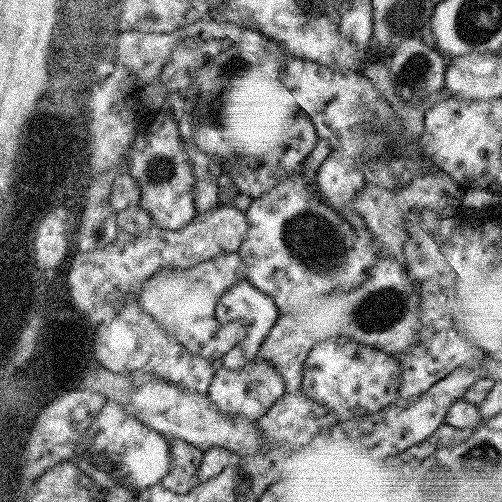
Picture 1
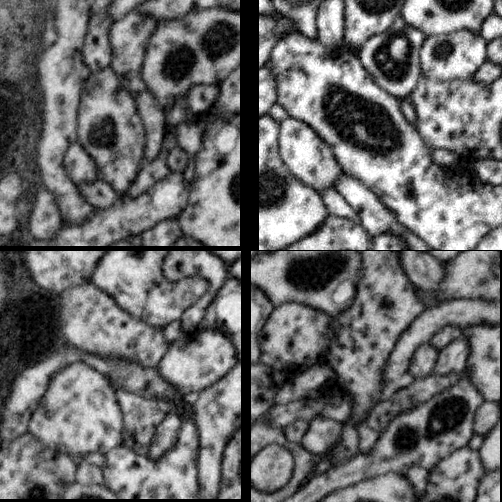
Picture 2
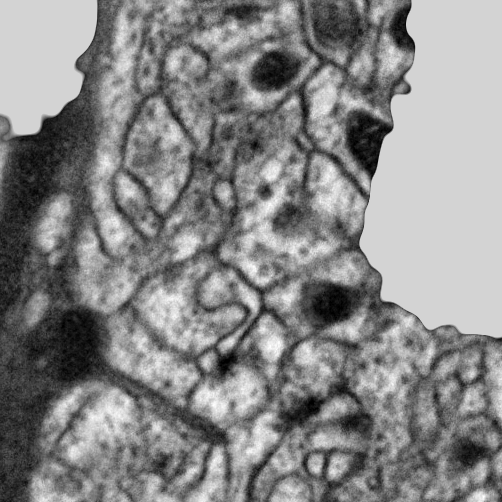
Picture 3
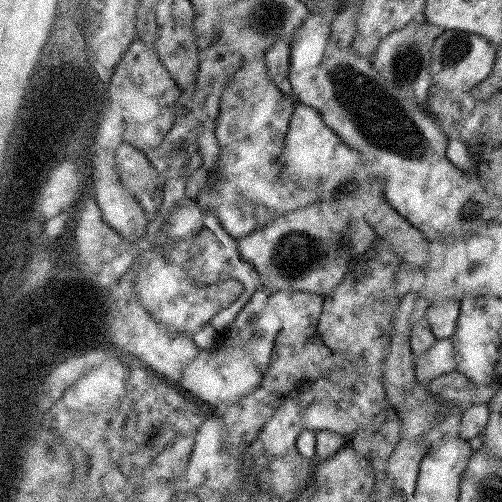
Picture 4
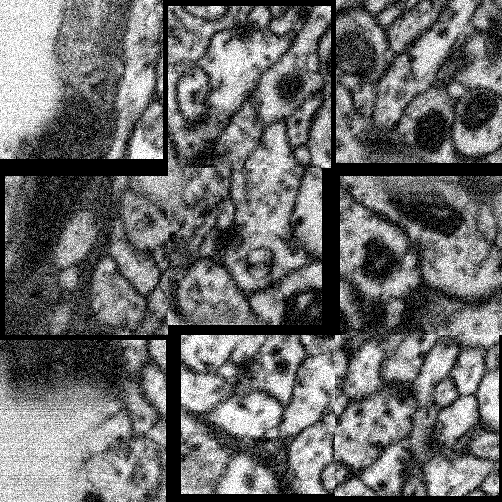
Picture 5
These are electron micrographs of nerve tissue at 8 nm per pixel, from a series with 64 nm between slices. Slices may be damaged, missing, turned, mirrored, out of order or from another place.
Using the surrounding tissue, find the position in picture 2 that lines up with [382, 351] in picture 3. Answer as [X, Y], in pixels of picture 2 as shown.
[355, 317]

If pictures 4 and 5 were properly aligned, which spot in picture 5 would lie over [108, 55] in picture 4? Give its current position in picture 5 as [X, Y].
[127, 116]

